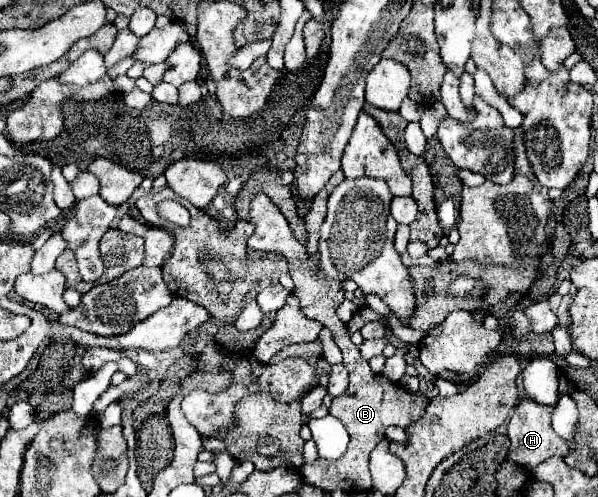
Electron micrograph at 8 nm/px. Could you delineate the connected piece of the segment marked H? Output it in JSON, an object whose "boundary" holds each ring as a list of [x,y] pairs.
{"boundary":[[[520,399],[520,403],[514,407],[514,415],[508,423],[508,437],[512,441],[508,459],[514,463],[520,463],[526,469],[534,469],[536,465],[540,465],[542,461],[558,455],[558,457],[566,457],[568,455],[568,447],[564,443],[564,439],[560,439],[550,423],[550,415],[552,415],[554,407],[552,405],[540,405],[532,399]]]}

